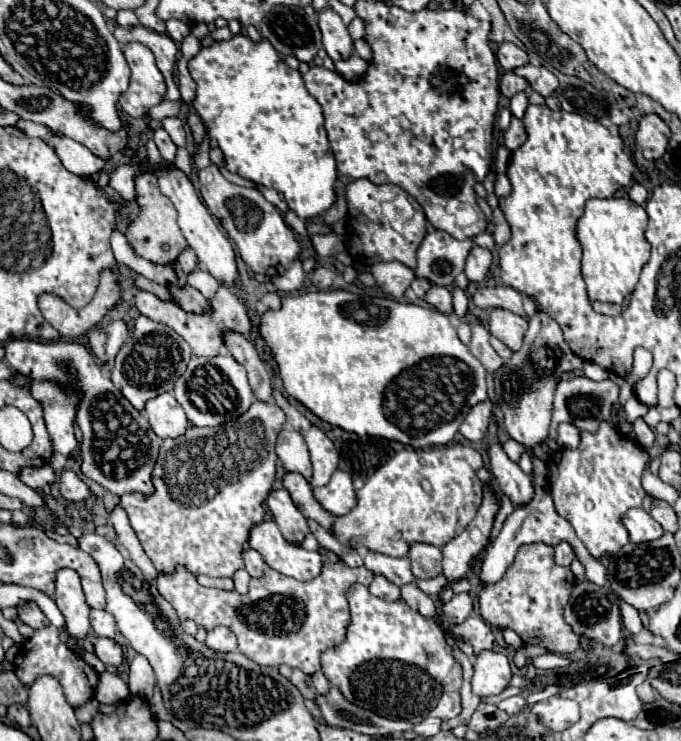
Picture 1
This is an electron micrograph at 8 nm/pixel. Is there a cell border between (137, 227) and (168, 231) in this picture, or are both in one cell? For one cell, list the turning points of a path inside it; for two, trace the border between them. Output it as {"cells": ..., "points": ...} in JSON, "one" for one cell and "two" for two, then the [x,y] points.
{"cells":"one","points":[[153,234]]}

